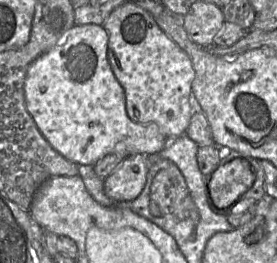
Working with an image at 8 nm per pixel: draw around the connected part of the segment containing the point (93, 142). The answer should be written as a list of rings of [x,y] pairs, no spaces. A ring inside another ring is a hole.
[[[86,24],[75,25],[63,36],[62,40],[45,54],[38,57],[28,68],[25,82],[24,82],[24,95],[25,105],[29,114],[32,116],[37,128],[41,132],[45,140],[55,149],[59,154],[67,160],[74,162],[78,165],[93,165],[105,155],[114,152],[120,155],[150,155],[159,154],[168,144],[169,140],[163,135],[156,123],[139,124],[133,122],[126,111],[125,92],[117,78],[115,77],[107,57],[108,50],[108,32],[102,25]]]

